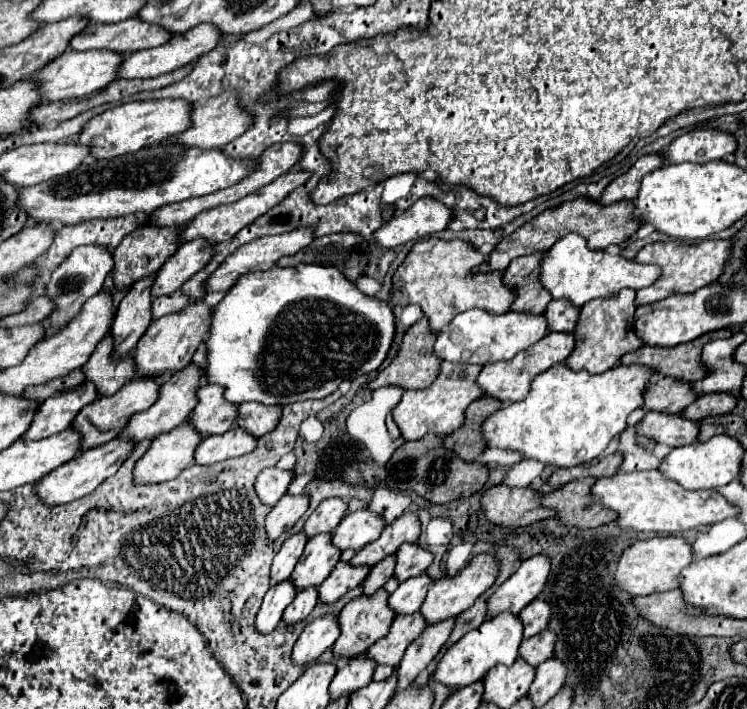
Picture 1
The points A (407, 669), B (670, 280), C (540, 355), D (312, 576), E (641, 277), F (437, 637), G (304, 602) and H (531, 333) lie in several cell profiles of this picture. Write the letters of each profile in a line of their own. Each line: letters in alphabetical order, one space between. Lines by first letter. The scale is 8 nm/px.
A F
B
C
D
E
G
H

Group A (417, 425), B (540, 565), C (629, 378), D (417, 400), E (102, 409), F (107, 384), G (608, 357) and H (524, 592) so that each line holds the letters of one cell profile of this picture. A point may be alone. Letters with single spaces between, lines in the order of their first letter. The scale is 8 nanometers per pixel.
A D
B H
C
E
F
G

